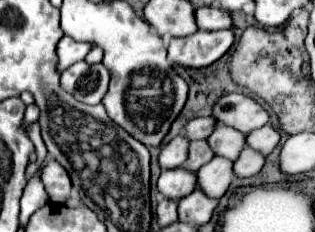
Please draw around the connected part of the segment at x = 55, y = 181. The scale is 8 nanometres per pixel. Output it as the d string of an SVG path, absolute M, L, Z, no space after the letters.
M48 158L48 162L40 170L40 180L52 204L64 204L70 198L70 190L72 190L70 176L60 164L56 164L54 158Z

